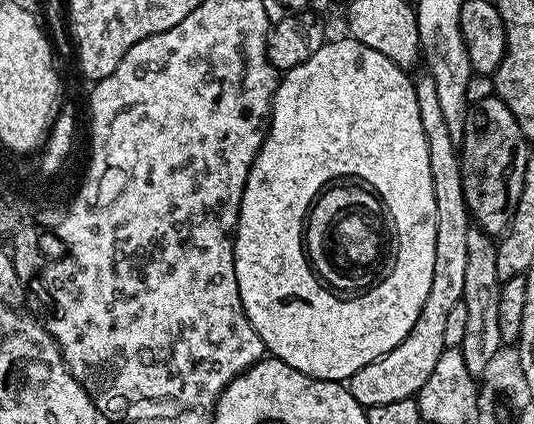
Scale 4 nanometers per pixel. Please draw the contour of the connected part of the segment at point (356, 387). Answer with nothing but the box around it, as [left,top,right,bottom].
[348,72,472,408]

